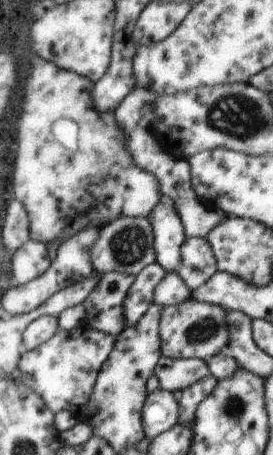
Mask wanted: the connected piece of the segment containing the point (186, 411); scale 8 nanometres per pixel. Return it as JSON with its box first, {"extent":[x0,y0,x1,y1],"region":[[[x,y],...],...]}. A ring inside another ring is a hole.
{"extent":[178,376,218,428],"region":[[[208,376],[202,382],[196,382],[194,386],[182,390],[182,396],[180,396],[180,402],[178,402],[178,424],[180,426],[184,426],[184,428],[192,426],[198,404],[204,398],[210,396],[210,392],[214,390],[216,384],[218,384],[218,380],[212,378],[212,376]]]}

